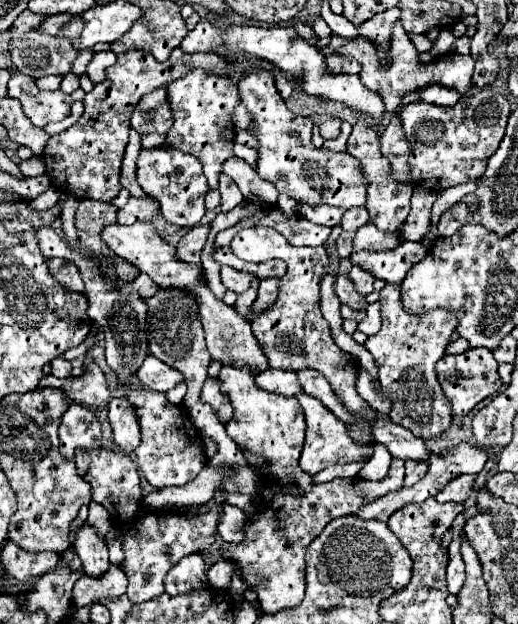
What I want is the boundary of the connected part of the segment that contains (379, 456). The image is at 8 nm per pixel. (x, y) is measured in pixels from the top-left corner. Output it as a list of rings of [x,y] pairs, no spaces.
[[[373,444],[373,456],[361,468],[359,476],[361,478],[367,478],[367,480],[381,480],[381,478],[387,476],[389,466],[391,466],[391,460],[393,460],[393,456],[389,454],[389,450],[385,450],[385,446]]]

